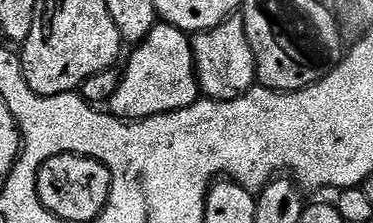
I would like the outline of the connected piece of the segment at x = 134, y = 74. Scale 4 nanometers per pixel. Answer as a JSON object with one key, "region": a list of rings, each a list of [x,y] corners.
{"region":[[[159,21],[148,36],[133,47],[126,67],[121,67],[120,88],[108,104],[109,113],[123,120],[141,120],[176,112],[199,101],[198,77],[194,72],[191,35],[185,30]]]}

